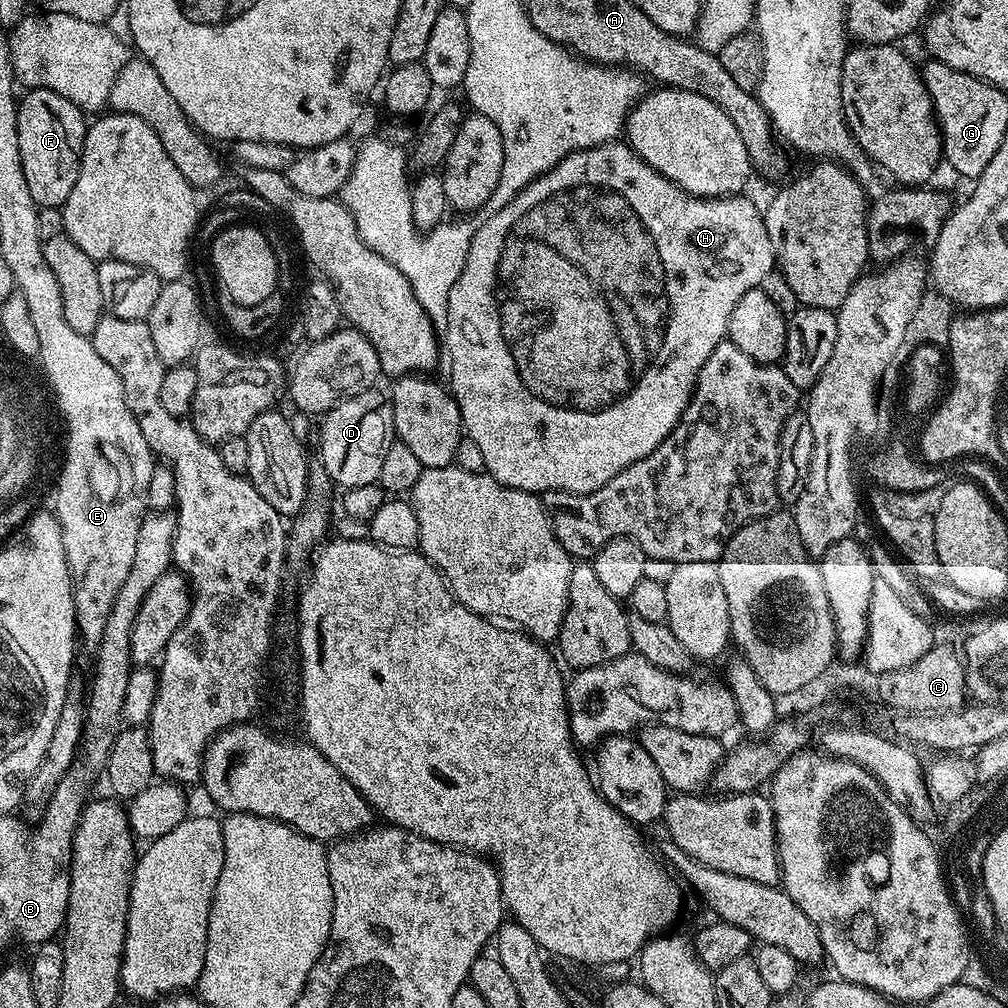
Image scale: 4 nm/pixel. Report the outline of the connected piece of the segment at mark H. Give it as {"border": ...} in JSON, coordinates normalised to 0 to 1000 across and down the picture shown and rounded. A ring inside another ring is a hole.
{"border":[[[608,141],[605,143],[594,143],[581,149],[566,151],[558,161],[554,161],[542,173],[538,173],[530,181],[526,181],[518,189],[509,196],[498,208],[487,211],[484,219],[473,225],[470,236],[466,240],[466,252],[462,252],[462,264],[458,264],[458,272],[454,272],[454,280],[446,288],[444,297],[444,320],[442,330],[444,329],[444,341],[442,337],[442,353],[448,356],[448,381],[446,388],[452,395],[452,402],[456,408],[456,419],[463,436],[474,438],[474,443],[478,446],[478,458],[480,459],[480,468],[490,473],[495,480],[503,484],[513,484],[519,488],[529,490],[539,490],[542,488],[588,488],[605,474],[609,474],[617,466],[621,466],[629,458],[641,454],[651,445],[659,436],[671,425],[671,421],[677,415],[683,400],[687,398],[687,388],[690,386],[690,376],[700,363],[700,355],[708,351],[708,347],[713,341],[719,340],[722,332],[722,320],[724,312],[728,304],[732,304],[732,296],[740,292],[746,286],[753,286],[756,276],[764,272],[770,266],[770,253],[768,244],[764,240],[764,232],[760,232],[760,220],[758,211],[746,198],[741,198],[741,193],[731,192],[728,194],[712,194],[709,196],[695,196],[687,194],[679,190],[669,181],[665,181],[656,171],[649,169],[639,160],[631,150],[623,144],[622,141]]]}

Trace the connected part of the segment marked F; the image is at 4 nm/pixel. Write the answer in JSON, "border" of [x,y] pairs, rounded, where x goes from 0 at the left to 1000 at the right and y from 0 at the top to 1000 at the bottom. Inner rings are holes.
{"border":[[[34,87],[23,92],[18,99],[18,149],[22,153],[22,173],[30,185],[30,196],[40,206],[63,207],[73,181],[77,181],[79,158],[83,152],[85,115],[73,101],[62,97],[49,87]]]}

